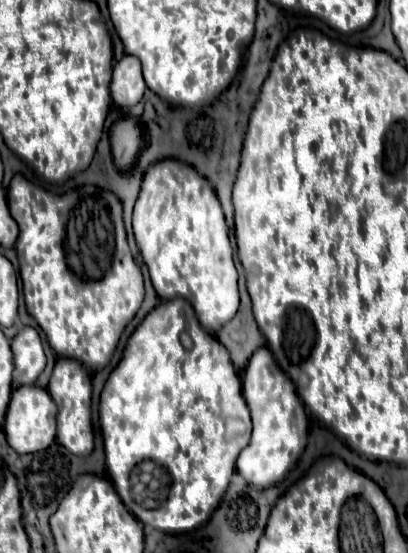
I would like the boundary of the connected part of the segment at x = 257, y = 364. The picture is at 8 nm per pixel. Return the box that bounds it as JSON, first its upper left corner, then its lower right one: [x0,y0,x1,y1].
[236,346,308,488]

